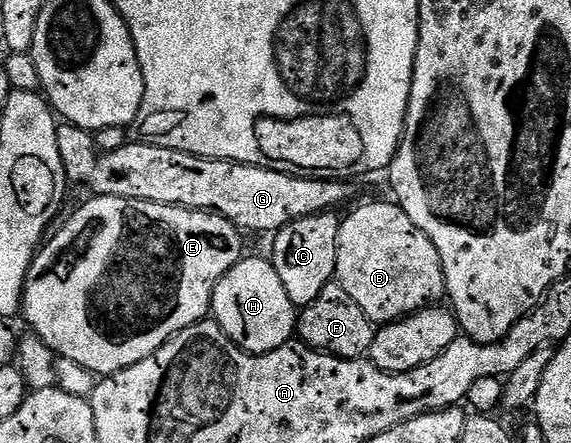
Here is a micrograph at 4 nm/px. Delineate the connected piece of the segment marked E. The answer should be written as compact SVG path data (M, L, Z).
M92 196L90 200L85 202L59 230L56 228L35 254L35 261L31 264L31 270L27 272L27 286L23 289L21 317L27 320L26 328L36 333L45 343L49 343L49 347L62 360L77 363L96 375L110 375L141 363L141 359L153 355L170 337L175 337L181 331L185 331L185 327L197 324L211 313L211 300L217 283L245 256L244 234L220 213L206 213L186 209L180 205L162 205L120 197Z

